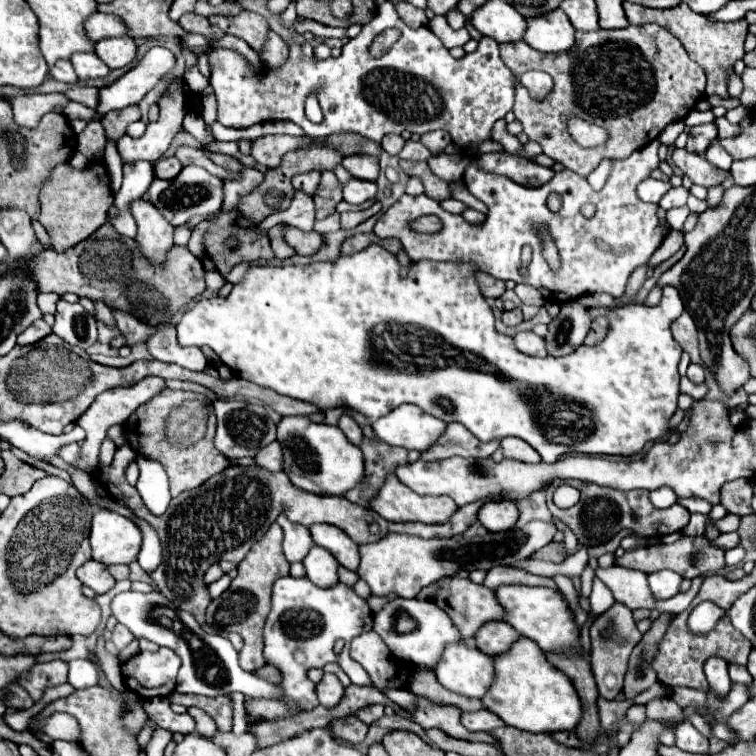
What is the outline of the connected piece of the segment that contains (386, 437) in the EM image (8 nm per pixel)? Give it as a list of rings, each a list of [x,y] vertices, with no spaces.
[[[400,405],[382,419],[376,419],[372,429],[388,445],[428,451],[444,435],[446,423],[424,413],[416,405]]]

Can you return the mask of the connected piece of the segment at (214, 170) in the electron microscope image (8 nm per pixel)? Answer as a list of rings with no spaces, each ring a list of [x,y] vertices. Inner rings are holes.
[[[178,147],[178,151],[174,153],[178,157],[178,161],[182,165],[198,165],[204,167],[208,173],[220,177],[220,179],[230,179],[230,177],[240,177],[240,173],[230,173],[218,165],[214,165],[200,149],[192,149],[192,147]]]

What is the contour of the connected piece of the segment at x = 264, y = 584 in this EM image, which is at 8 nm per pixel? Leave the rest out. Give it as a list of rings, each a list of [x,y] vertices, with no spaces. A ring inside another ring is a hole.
[[[270,525],[268,533],[248,551],[244,561],[238,565],[238,577],[232,579],[230,587],[216,597],[208,609],[206,609],[206,623],[224,629],[224,631],[236,631],[244,639],[244,647],[240,651],[240,665],[246,671],[256,671],[262,665],[266,665],[262,655],[262,625],[266,621],[266,613],[270,611],[270,589],[274,581],[282,575],[288,575],[290,563],[286,561],[282,553],[282,529],[278,525]]]

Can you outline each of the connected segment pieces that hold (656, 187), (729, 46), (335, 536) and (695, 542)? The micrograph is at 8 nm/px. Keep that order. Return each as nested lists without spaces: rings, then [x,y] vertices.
[[[644,179],[640,185],[638,185],[638,197],[642,201],[648,201],[648,203],[658,203],[660,197],[670,189],[670,183],[666,181],[658,181],[658,179]]]
[[[624,1],[624,11],[626,11],[630,25],[658,23],[658,25],[666,27],[670,33],[674,33],[680,39],[680,43],[684,45],[684,49],[688,51],[690,59],[696,61],[704,69],[704,73],[708,77],[706,95],[720,95],[720,97],[728,95],[726,69],[732,69],[734,63],[744,57],[744,39],[748,33],[746,19],[740,19],[734,23],[712,23],[712,21],[706,21],[706,17],[694,13],[686,3],[680,3],[674,9],[650,9],[650,7],[642,7],[642,5]]]
[[[316,523],[310,527],[310,535],[312,535],[314,543],[328,549],[340,565],[344,565],[346,569],[352,569],[352,571],[358,569],[358,565],[360,565],[358,545],[354,541],[350,541],[350,537],[342,529],[328,525],[328,523]]]
[[[682,535],[676,543],[672,545],[652,545],[652,547],[634,547],[630,551],[626,551],[622,557],[616,559],[618,565],[622,567],[630,567],[630,569],[640,569],[644,573],[654,573],[654,571],[662,571],[662,569],[670,569],[678,575],[682,575],[684,579],[694,579],[698,575],[708,575],[710,571],[718,571],[722,569],[724,563],[724,551],[710,545],[708,537],[686,537]]]

